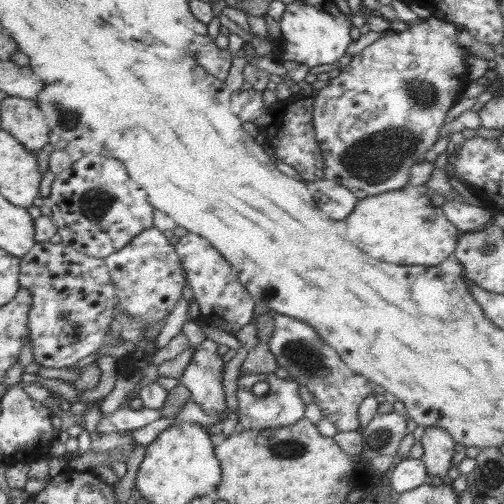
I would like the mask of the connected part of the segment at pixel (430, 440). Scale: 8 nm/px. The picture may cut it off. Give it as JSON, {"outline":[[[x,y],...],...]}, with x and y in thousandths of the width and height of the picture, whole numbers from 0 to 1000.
{"outline":[[[867,845],[843,847],[833,873],[839,885],[841,917],[851,942],[877,948],[885,940],[899,940],[905,923],[901,871],[879,851]]]}

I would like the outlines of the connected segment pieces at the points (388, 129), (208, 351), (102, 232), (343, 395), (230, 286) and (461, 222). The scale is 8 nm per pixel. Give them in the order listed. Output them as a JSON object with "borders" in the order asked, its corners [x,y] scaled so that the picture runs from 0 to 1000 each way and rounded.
{"borders":[[[[857,32],[839,40],[837,46],[786,52],[772,69],[756,73],[726,95],[720,95],[716,105],[702,109],[696,123],[677,137],[673,151],[655,155],[655,169],[637,175],[629,190],[621,194],[619,216],[623,270],[631,280],[645,321],[643,357],[655,357],[687,371],[688,377],[694,377],[706,389],[708,397],[810,369],[810,359],[815,355],[812,347],[813,331],[821,329],[827,317],[843,313],[845,302],[867,282],[869,260],[883,244],[885,224],[903,202],[909,202],[921,173],[937,161],[929,151],[925,131],[925,117],[933,111],[931,97],[911,89],[905,79],[905,52],[881,38]]],[[[407,671],[393,687],[369,726],[361,746],[355,750],[355,762],[373,770],[379,778],[377,792],[399,804],[409,821],[440,821],[448,813],[448,788],[440,772],[440,706],[433,702],[433,683],[413,671]]],[[[169,304],[143,329],[113,345],[93,399],[103,415],[103,442],[123,472],[121,484],[185,512],[208,516],[218,504],[250,490],[282,458],[302,452],[306,440],[308,415],[290,395],[290,381],[258,357],[244,321],[200,306]]],[[[548,623],[542,663],[530,685],[552,726],[571,738],[573,752],[611,770],[625,800],[639,812],[643,829],[659,837],[673,857],[712,847],[710,808],[722,790],[738,782],[742,764],[726,748],[694,734],[671,700],[619,649],[575,627]]],[[[373,460],[369,468],[361,468],[351,474],[353,484],[343,488],[347,500],[353,504],[355,516],[363,536],[371,540],[371,560],[381,573],[387,599],[393,601],[397,613],[395,631],[409,643],[423,643],[425,649],[438,651],[454,665],[466,667],[478,651],[488,647],[502,633],[504,607],[508,607],[508,595],[488,575],[488,569],[470,554],[470,546],[464,544],[456,522],[440,510],[417,486],[417,480],[409,472],[401,472],[389,464]]],[[[885,399],[877,413],[889,438],[909,452],[913,464],[956,458],[980,433],[968,415],[935,409],[921,399]]]]}

